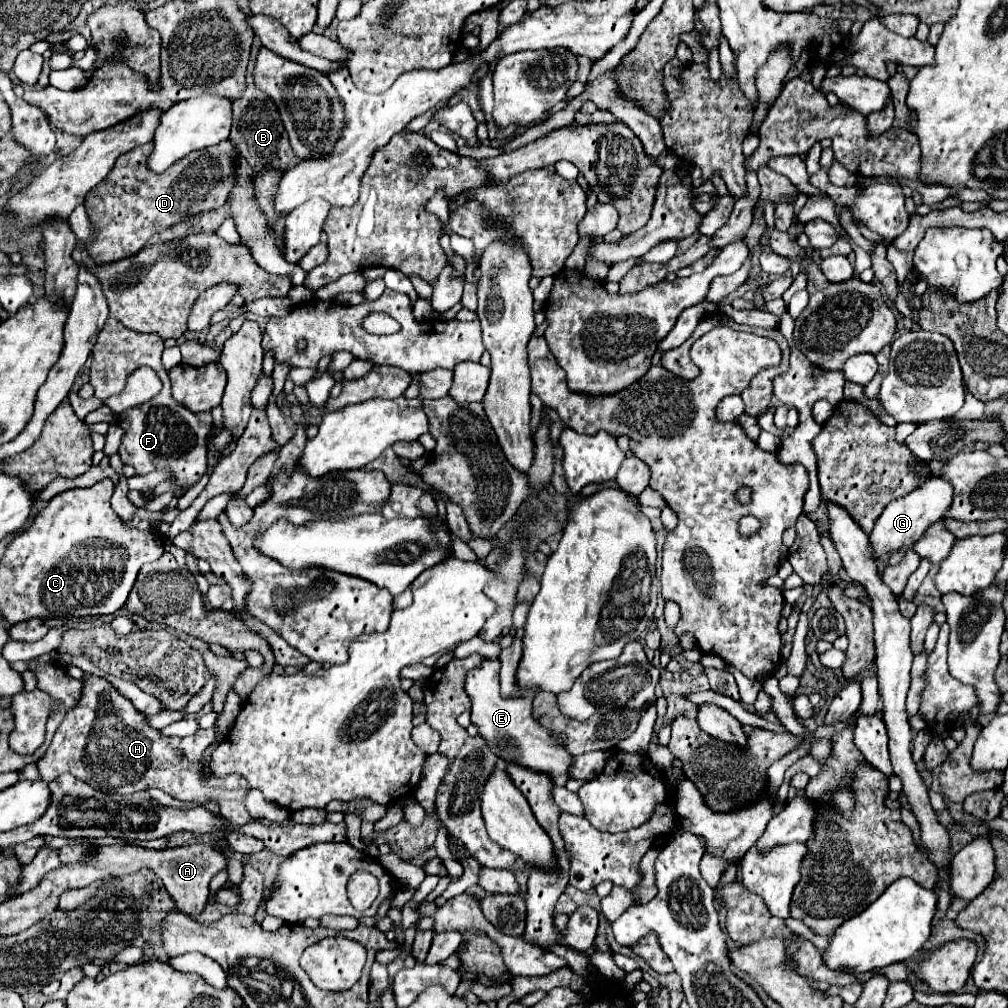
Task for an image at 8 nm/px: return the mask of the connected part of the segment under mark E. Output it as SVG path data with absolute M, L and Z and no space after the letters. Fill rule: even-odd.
M483 659L479 667L469 671L465 677L465 693L471 699L471 723L477 727L477 733L493 747L493 753L507 761L507 763L521 763L523 767L531 767L533 771L541 771L553 779L555 785L565 785L569 781L569 767L573 765L573 755L565 751L563 739L553 735L551 731L545 731L531 715L531 701L535 693L529 693L525 697L501 697L499 691L499 659Z

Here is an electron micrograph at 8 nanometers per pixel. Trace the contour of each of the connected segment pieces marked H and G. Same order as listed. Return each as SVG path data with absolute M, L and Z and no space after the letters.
M87 675L77 707L67 711L45 757L37 761L37 769L47 783L57 779L61 773L73 773L101 791L125 795L157 787L179 801L197 801L201 805L217 803L219 811L233 825L245 825L251 821L243 803L251 789L247 781L237 774L206 778L199 773L201 755L213 741L215 729L199 729L189 737L163 737L157 729L151 729L145 715L105 679Z
M929 477L923 487L911 491L909 495L905 497L899 497L895 501L891 501L881 517L875 521L875 527L869 535L869 543L871 543L871 549L873 549L873 555L875 559L879 559L881 555L885 553L891 553L891 551L897 551L897 549L907 549L907 547L913 547L913 543L917 539L923 537L923 531L943 519L945 511L949 509L951 505L951 499L953 499L953 487L949 485L949 481L945 479L939 479L939 477Z

